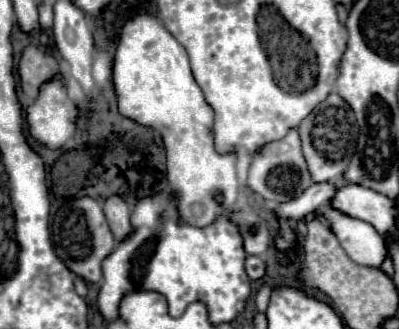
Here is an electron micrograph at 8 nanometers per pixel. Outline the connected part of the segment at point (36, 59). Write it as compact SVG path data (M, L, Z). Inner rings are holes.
M27 45L19 59L19 79L21 79L21 91L27 99L37 97L37 89L43 81L47 81L55 71L59 69L59 63L55 57L49 57L47 53L39 51L35 45Z

